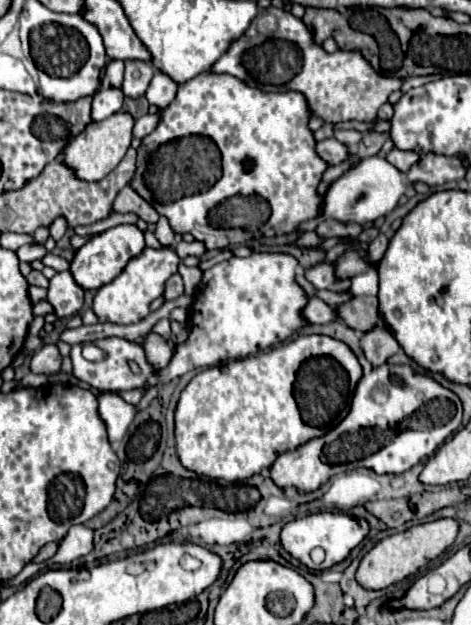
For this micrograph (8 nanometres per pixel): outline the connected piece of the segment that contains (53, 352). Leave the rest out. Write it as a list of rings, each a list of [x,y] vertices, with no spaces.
[[[46,344],[38,352],[34,352],[32,362],[30,362],[30,370],[36,374],[56,374],[60,370],[60,364],[62,364],[62,358],[60,358],[58,346]]]

